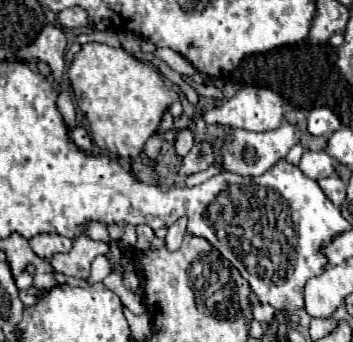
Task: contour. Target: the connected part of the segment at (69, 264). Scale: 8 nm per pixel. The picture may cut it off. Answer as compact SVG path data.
M82 234L78 236L78 240L74 240L70 252L50 256L48 264L54 268L54 272L86 280L90 274L90 262L100 254L108 256L108 252L110 252L110 246L106 242L98 242Z

